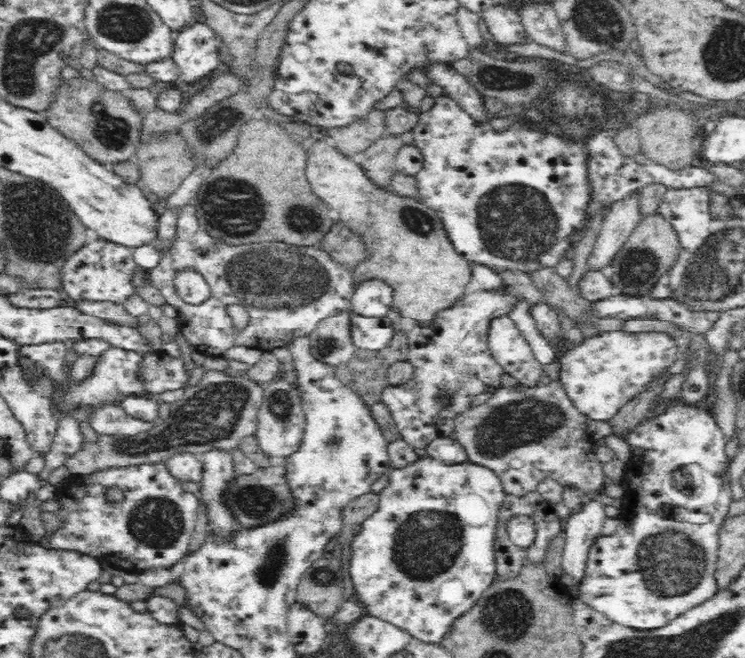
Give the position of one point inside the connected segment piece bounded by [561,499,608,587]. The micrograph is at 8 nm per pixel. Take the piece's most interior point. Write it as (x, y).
(581, 529)

